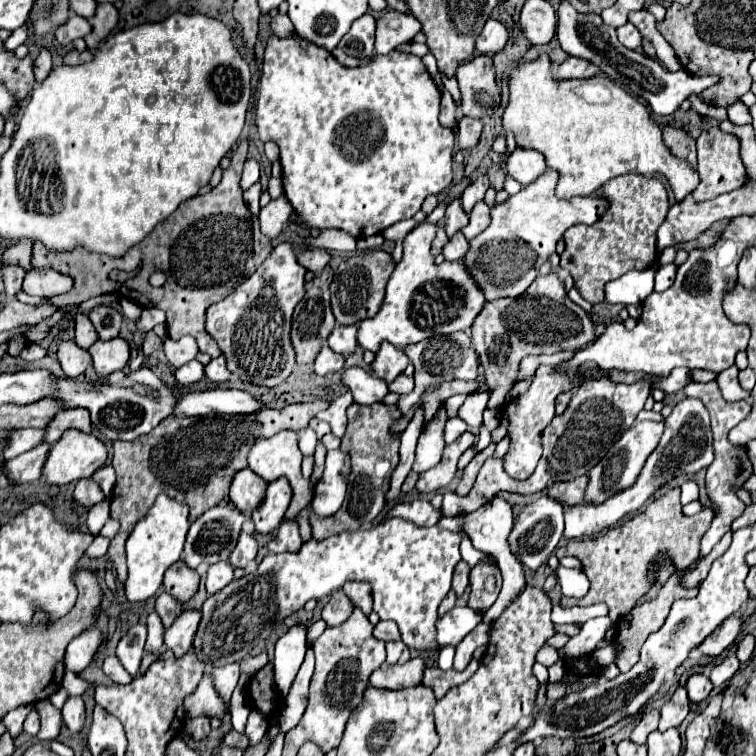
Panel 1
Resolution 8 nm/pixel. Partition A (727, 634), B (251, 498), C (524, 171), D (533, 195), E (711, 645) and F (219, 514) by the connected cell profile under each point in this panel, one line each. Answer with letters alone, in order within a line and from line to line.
A E
B
C
D
F

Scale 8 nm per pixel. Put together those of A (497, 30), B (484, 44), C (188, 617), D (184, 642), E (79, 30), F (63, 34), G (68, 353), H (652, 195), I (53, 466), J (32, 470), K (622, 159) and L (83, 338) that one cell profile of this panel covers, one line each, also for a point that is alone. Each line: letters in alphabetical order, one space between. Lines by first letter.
A B
C D
E F
G
H
I
J
K
L

